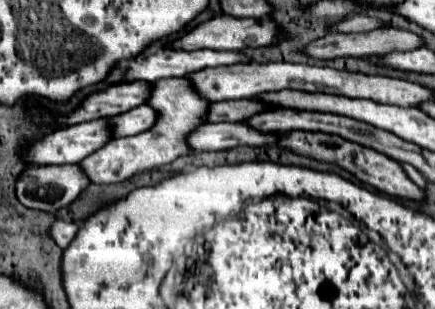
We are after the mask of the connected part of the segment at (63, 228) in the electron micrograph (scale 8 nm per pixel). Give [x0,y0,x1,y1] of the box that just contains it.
[49,220,77,248]

